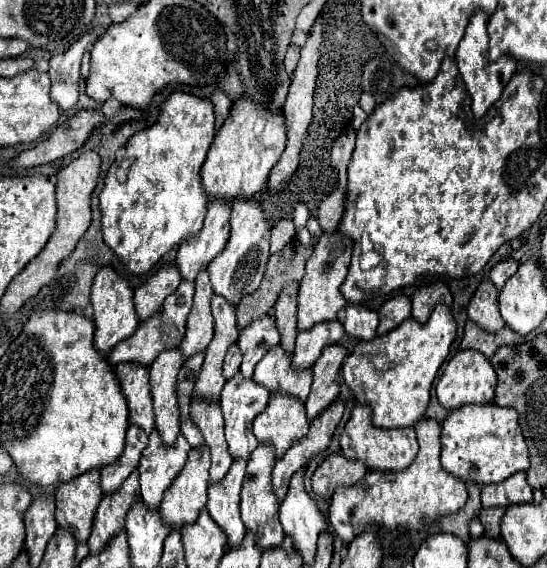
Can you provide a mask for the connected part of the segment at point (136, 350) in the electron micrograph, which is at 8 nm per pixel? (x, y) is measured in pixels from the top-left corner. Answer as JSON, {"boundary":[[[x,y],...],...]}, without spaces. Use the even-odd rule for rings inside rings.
{"boundary":[[[181,281],[181,285],[175,289],[175,293],[171,293],[171,297],[167,297],[167,301],[163,303],[159,313],[151,315],[147,321],[141,321],[139,327],[135,329],[135,333],[131,337],[127,337],[127,341],[121,341],[119,345],[115,345],[115,349],[111,349],[111,353],[107,357],[109,363],[117,365],[123,361],[137,361],[137,363],[149,367],[161,351],[177,347],[185,335],[185,323],[187,323],[191,303],[193,303],[193,291],[195,291],[193,287],[195,287],[193,281]]]}

